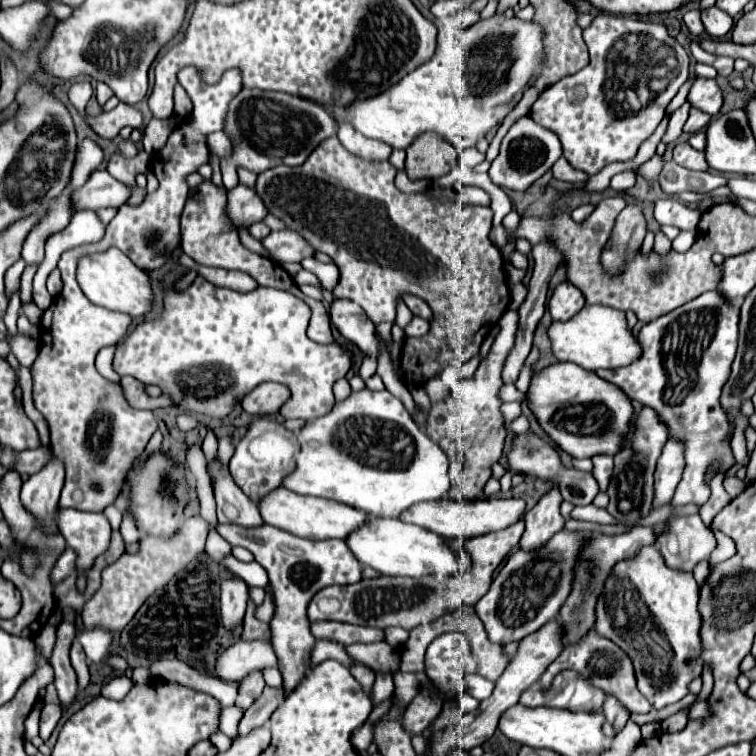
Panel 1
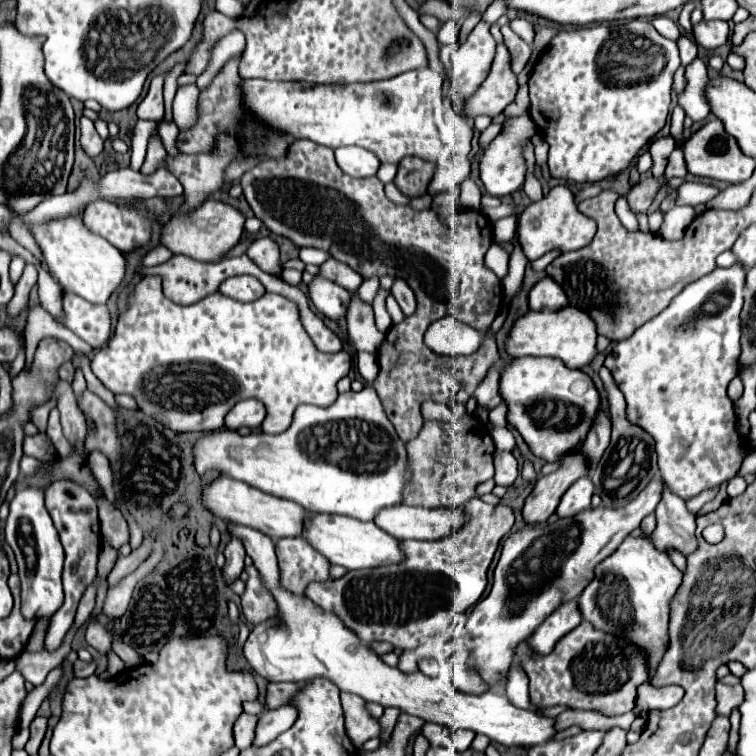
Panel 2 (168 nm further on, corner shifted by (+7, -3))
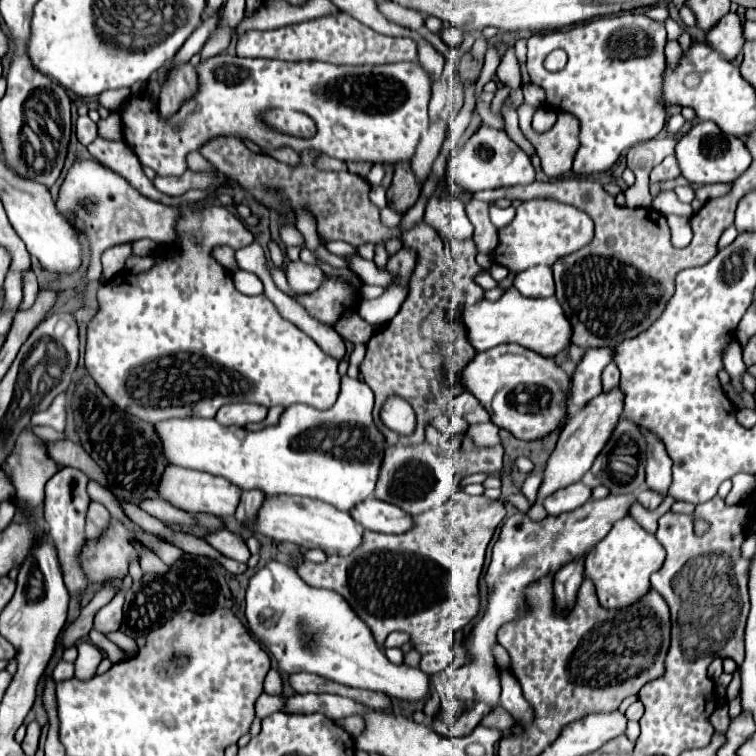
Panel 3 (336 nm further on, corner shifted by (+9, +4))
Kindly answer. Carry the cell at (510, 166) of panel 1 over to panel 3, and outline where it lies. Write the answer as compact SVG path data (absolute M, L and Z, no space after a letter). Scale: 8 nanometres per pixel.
M480 127L468 139L468 143L450 159L448 179L474 193L474 191L484 191L484 189L532 183L534 167L530 163L530 157L504 131L498 131L492 127Z

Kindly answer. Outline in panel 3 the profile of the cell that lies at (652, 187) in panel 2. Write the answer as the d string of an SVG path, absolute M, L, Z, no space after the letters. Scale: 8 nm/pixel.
M668 155L658 167L652 169L650 173L650 183L660 183L660 181L666 181L666 179L676 179L680 175L680 169L678 169L678 161L674 155Z

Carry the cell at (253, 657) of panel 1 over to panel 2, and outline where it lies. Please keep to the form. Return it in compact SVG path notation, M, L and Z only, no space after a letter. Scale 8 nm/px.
M228 524L228 528L232 536L244 542L246 554L254 560L264 588L272 594L280 610L278 618L256 624L244 644L244 656L256 674L264 676L270 682L326 678L336 684L340 692L362 696L366 702L376 702L384 708L392 706L426 722L446 724L450 730L464 728L476 734L486 734L492 742L500 742L504 746L536 746L554 736L556 730L552 718L516 708L504 694L492 690L486 690L482 694L466 694L456 690L452 684L444 684L444 680L440 678L428 678L422 672L406 674L398 668L390 668L368 644L364 644L354 632L350 632L350 628L346 628L342 620L334 616L334 612L318 608L304 594L292 596L292 592L282 590L272 538L248 526Z

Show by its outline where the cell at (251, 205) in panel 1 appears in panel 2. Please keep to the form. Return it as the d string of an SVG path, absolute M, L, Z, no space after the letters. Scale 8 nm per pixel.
M206 200L194 212L176 214L166 224L160 224L160 244L174 254L184 254L200 262L220 262L238 244L244 230L244 214L236 208Z

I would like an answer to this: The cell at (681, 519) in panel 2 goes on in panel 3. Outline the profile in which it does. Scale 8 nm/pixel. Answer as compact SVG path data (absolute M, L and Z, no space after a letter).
M644 429L644 435L648 437L648 465L646 465L646 485L648 489L668 495L668 489L672 485L672 461L664 449L664 445Z

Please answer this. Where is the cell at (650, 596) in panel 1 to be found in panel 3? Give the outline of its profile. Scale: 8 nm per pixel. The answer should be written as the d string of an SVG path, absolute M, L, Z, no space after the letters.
M624 517L624 521L618 521L612 527L612 533L608 533L608 537L604 537L592 553L588 553L584 561L584 577L594 583L598 601L604 609L630 607L648 595L652 587L650 577L662 569L664 557L664 547L656 541L656 537L644 531L632 517Z

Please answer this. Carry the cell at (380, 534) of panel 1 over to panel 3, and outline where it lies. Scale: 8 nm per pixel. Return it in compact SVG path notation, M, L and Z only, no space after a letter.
M266 497L254 529L276 541L290 541L302 549L322 549L326 555L346 557L364 543L366 529L348 513L308 497Z

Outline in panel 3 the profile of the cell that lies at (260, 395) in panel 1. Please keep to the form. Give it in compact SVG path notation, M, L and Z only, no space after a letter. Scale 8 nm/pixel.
M230 403L224 405L218 413L216 413L216 421L220 421L222 425L240 425L244 427L246 423L258 423L266 417L268 409L260 407L256 403Z

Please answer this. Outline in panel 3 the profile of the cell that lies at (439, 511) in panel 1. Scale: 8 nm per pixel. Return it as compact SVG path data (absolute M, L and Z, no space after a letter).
M370 497L352 509L352 517L360 521L368 531L380 533L406 533L414 527L414 517L402 507Z

